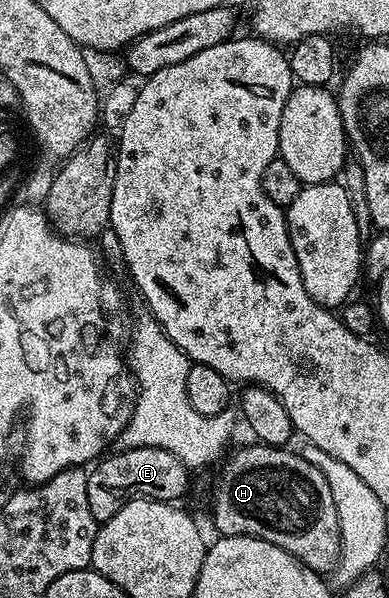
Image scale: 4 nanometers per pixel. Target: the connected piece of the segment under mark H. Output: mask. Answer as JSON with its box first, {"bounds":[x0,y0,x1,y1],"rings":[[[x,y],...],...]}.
{"bounds":[213,444,341,576],"rings":[[[252,444],[237,450],[229,459],[220,463],[217,487],[213,490],[213,526],[218,535],[242,534],[262,538],[295,556],[307,568],[322,576],[332,575],[337,567],[341,551],[339,516],[335,512],[335,500],[331,500],[331,488],[323,480],[323,472],[315,464],[307,464],[300,453],[289,448],[278,448],[264,444]]]}

